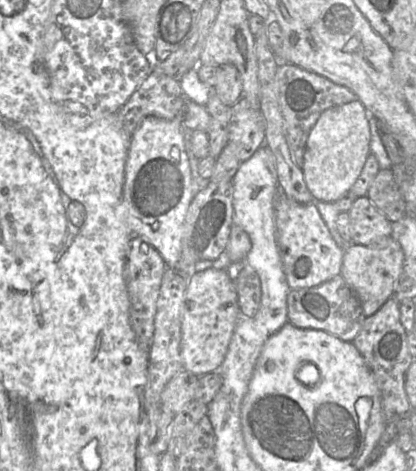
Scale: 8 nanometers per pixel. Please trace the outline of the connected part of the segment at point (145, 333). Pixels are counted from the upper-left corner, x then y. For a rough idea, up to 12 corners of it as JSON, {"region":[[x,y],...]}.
{"region":[[132,236],[125,264],[129,323],[150,347],[166,268],[163,257]]}

